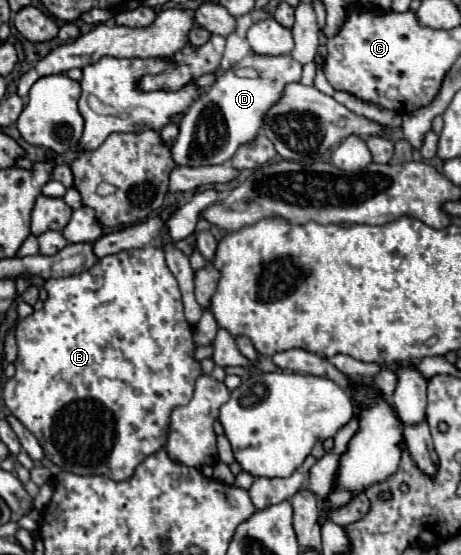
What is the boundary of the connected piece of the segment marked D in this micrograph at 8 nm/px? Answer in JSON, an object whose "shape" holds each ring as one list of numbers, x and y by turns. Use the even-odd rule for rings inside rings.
{"shape":[[250,54,238,66,228,68,218,74,216,82,210,86,206,96,200,96,190,110,182,116,178,124,178,136,172,142,172,160,176,166,208,166,222,164,234,156,240,144,252,142,262,126,266,110,278,102,284,86,290,82,300,82,302,64,294,62,290,56,258,56],[236,68,256,70,254,78,236,76]]}

